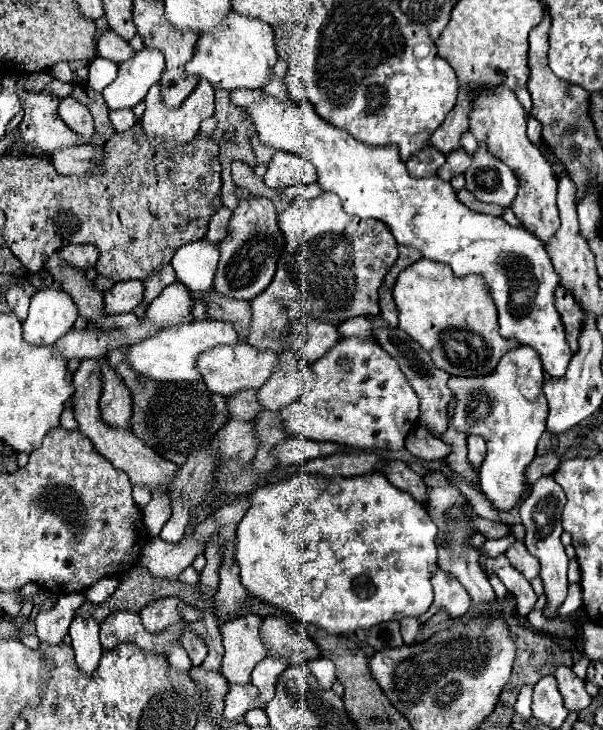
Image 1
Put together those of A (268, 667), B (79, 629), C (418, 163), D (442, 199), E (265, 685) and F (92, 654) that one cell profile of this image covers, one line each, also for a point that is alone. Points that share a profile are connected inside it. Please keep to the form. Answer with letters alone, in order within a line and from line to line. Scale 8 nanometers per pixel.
A E
B F
C
D

